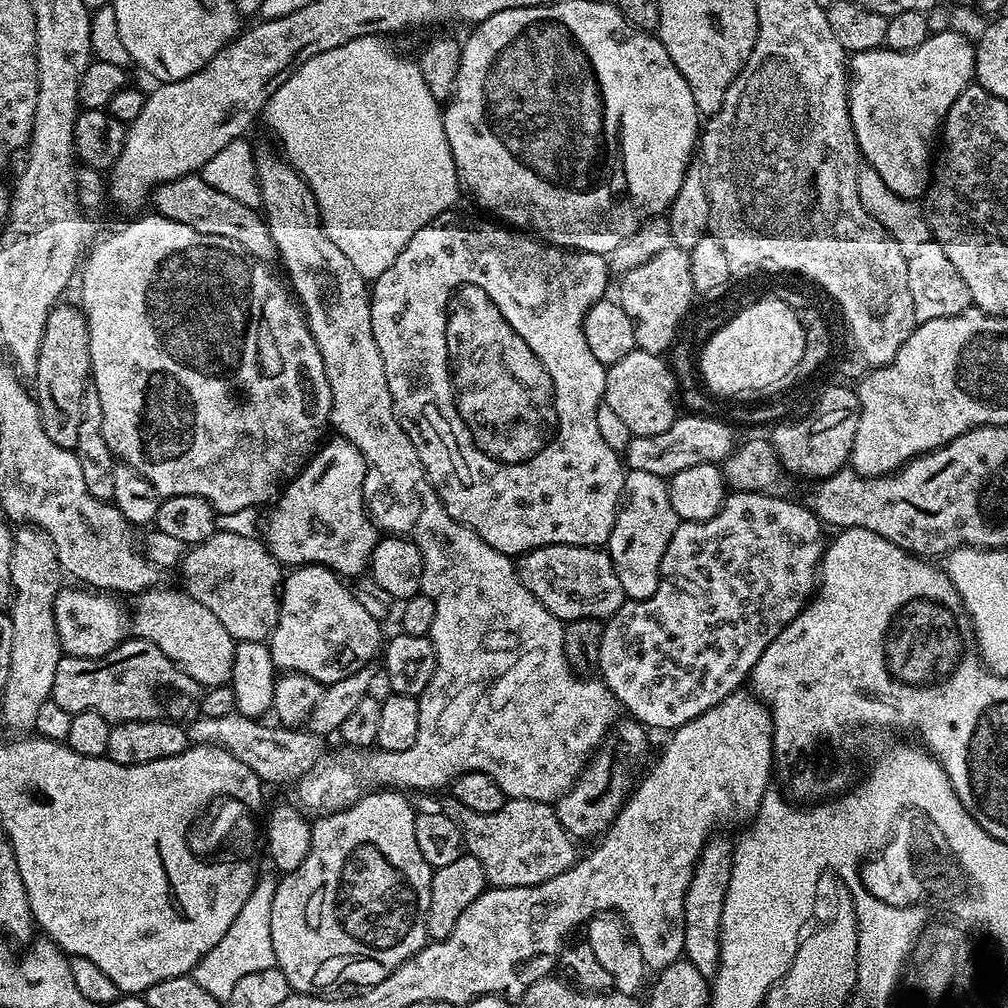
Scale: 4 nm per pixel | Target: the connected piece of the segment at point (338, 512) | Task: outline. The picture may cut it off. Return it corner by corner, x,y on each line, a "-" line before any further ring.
335,439
328,445
325,443
300,469
299,474
284,485
271,505
273,508
268,516
268,529
262,532
262,539
281,566
321,564
337,576
349,578
348,576
356,576
367,569
378,539
378,529
370,519
364,502
364,479
368,473
368,463
348,440

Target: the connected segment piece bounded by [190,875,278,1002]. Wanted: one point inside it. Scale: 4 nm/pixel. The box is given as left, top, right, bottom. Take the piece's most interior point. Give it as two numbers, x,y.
247,947

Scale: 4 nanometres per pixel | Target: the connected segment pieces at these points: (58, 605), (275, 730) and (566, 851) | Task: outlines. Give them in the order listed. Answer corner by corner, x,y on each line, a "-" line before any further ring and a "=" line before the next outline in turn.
68,586
61,587
60,592
56,595
54,600
54,626
58,630
58,642
60,643
60,651
63,655
66,656
77,656
78,658
98,658
99,656
105,656
106,654
110,654
110,650
114,650
117,648
119,644
123,644
126,637
130,632
130,616
127,611
124,612
119,608
118,605
115,604
113,597
108,594
101,594
96,590
85,590
80,586
72,586
76,588
68,588
=
232,713
223,715
222,718
210,718
209,716
197,716
189,721
185,728
187,738
193,744
212,744
224,748
233,754
240,762
254,770
261,781
282,782
288,778
298,780
323,757
327,751
327,741
313,732
302,728
286,728
280,724
270,726
258,726
251,715
=
508,798
502,810
494,810
494,814
478,814
474,810
466,810
466,806
457,800
445,800
445,804
442,804
443,812
460,827
460,839
467,855
482,862
485,881
491,887
541,884
565,872
578,859
577,845
562,822
558,822
552,804

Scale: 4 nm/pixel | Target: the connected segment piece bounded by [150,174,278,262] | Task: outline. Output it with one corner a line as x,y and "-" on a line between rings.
193,174
172,180
168,184
159,184
155,188
150,204
159,215
170,218
174,222
182,222
198,234
221,236
238,246
242,246
256,260
272,262
278,253
274,238
270,238
268,221
257,209
238,202
238,198
230,198
230,194
222,194
222,190
214,190
205,182
203,175

